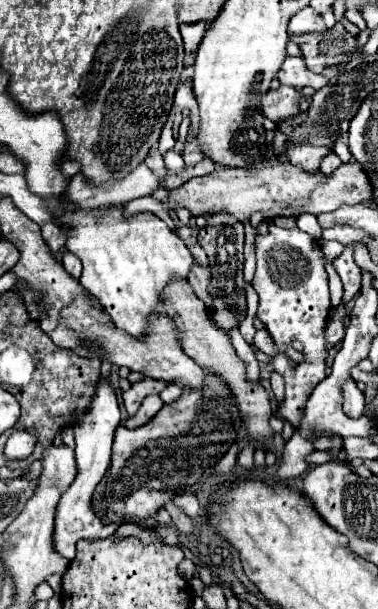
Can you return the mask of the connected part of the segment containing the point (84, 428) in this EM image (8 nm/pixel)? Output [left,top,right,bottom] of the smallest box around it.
[55,379,123,559]

